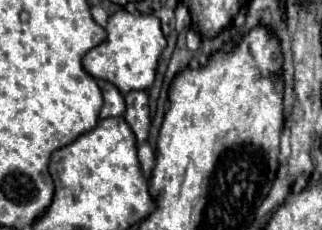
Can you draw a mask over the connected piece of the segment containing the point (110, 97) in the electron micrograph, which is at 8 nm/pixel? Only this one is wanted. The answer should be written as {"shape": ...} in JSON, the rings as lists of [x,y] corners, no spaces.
{"shape":[[[100,82],[104,104],[100,110],[100,118],[110,118],[110,116],[122,116],[124,114],[124,96],[118,92],[118,88],[110,82]]]}

